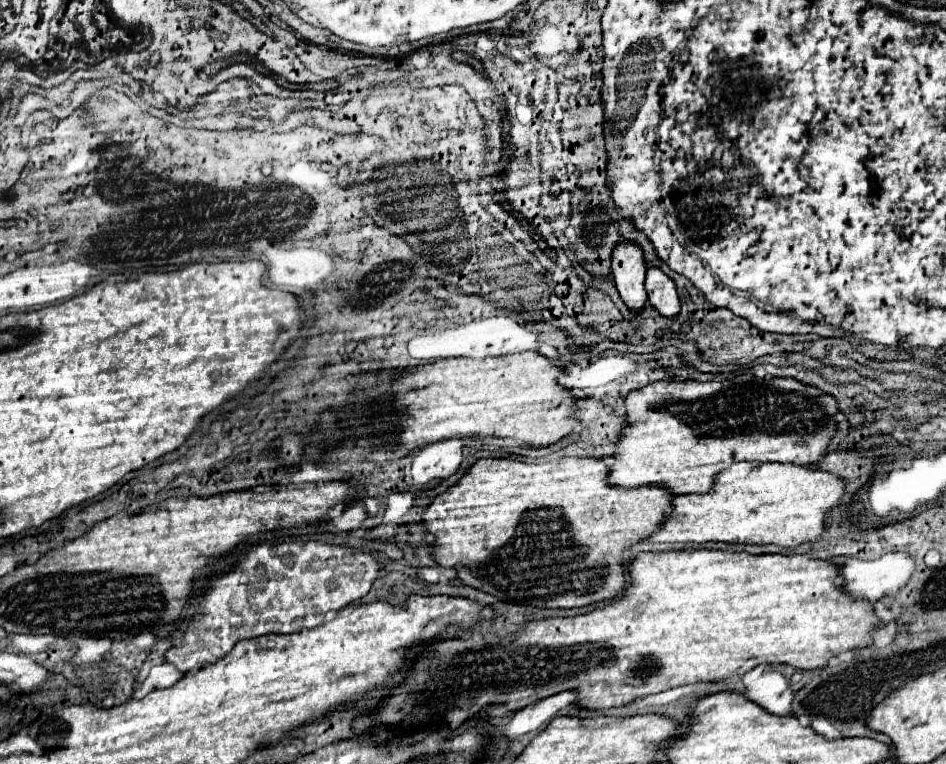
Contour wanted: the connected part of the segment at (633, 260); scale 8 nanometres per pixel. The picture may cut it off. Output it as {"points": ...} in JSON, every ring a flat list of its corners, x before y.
{"points":[[619,242,613,252,613,280,619,290,621,300,625,306,639,314,647,306,647,292,645,292,645,262,643,252,635,244]]}

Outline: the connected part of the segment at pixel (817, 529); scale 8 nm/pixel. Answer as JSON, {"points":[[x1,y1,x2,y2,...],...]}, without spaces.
{"points":[[737,462,723,468,713,480,713,486,705,494,687,494,673,498,673,512,659,528,649,536,651,542,725,542,725,544,777,544,793,548,801,542,815,540,825,532,827,512,839,506,845,492,845,482,829,472,819,472,809,466,779,464,779,462]]}

